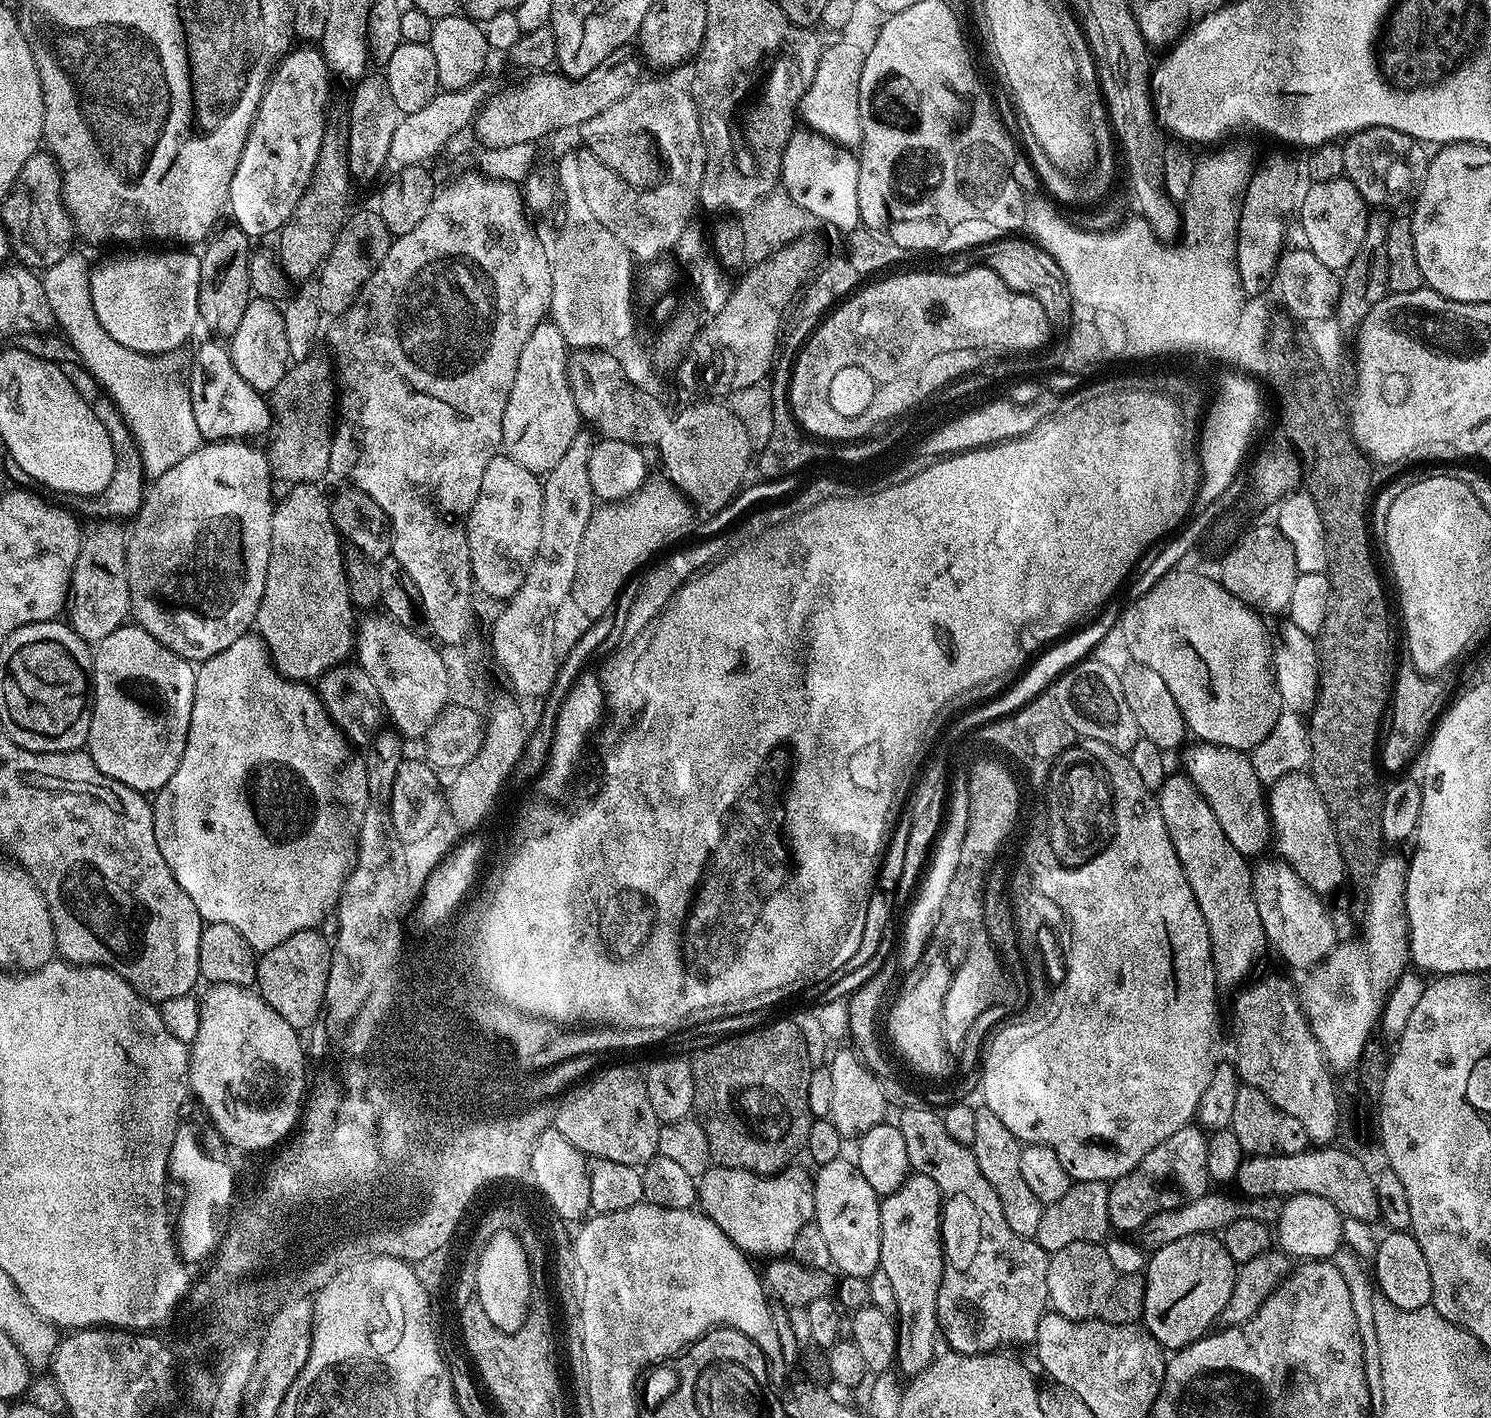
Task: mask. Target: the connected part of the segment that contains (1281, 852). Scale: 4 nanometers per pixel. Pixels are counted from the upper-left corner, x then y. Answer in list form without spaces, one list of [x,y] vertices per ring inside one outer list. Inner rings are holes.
[[[1307,771],[1288,772],[1270,784],[1266,792],[1266,805],[1268,808],[1268,822],[1272,828],[1271,839],[1276,844],[1275,855],[1284,860],[1292,869],[1294,874],[1306,886],[1310,886],[1317,894],[1330,892],[1340,884],[1340,879],[1345,879],[1345,864],[1340,853],[1338,838],[1331,814],[1327,810],[1326,802],[1319,793],[1318,786]]]

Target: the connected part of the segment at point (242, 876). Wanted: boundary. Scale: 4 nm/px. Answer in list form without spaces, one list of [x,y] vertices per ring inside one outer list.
[[[249,634],[249,635],[247,635],[247,636],[243,636],[243,637],[242,637],[242,638],[238,638],[238,642],[234,642],[234,643],[232,643],[232,644],[231,644],[231,645],[230,645],[230,646],[226,646],[226,650],[222,650],[222,654],[214,654],[214,655],[213,655],[213,656],[211,656],[211,657],[210,657],[210,658],[209,658],[209,660],[205,660],[205,661],[203,661],[203,663],[201,663],[201,664],[200,664],[200,665],[199,665],[199,667],[197,667],[197,668],[196,668],[196,689],[195,689],[195,690],[194,690],[194,706],[193,706],[193,707],[192,707],[192,713],[191,713],[191,714],[190,714],[190,730],[189,730],[189,731],[188,731],[188,737],[187,737],[187,738],[186,738],[186,750],[182,750],[182,758],[181,758],[181,759],[180,759],[180,761],[179,761],[179,762],[178,762],[178,770],[174,770],[174,778],[170,778],[170,782],[166,782],[166,786],[162,786],[162,787],[161,787],[161,788],[160,788],[160,791],[159,791],[159,792],[157,792],[157,793],[155,793],[155,796],[154,796],[154,803],[153,803],[153,804],[152,804],[152,817],[153,817],[153,818],[154,818],[154,838],[155,838],[155,839],[156,839],[156,841],[157,841],[157,842],[158,842],[158,850],[162,850],[162,858],[166,858],[166,866],[170,866],[170,870],[171,870],[171,871],[172,871],[172,873],[173,873],[173,874],[174,874],[174,878],[175,878],[175,879],[176,879],[176,881],[177,881],[177,882],[178,882],[178,886],[182,886],[182,890],[186,890],[186,894],[190,894],[190,902],[194,902],[194,906],[198,906],[198,914],[199,914],[199,915],[200,915],[200,918],[201,918],[201,920],[203,920],[203,921],[205,921],[205,922],[207,922],[207,923],[209,923],[209,924],[225,924],[225,925],[226,925],[226,926],[234,926],[234,930],[238,930],[238,934],[242,934],[242,938],[246,938],[246,942],[247,942],[247,943],[248,943],[248,944],[249,944],[249,945],[250,945],[250,946],[251,946],[251,948],[252,948],[252,951],[253,951],[253,952],[255,952],[255,953],[257,953],[257,954],[263,954],[263,953],[265,953],[265,952],[269,952],[269,951],[270,951],[270,950],[274,950],[274,946],[278,946],[278,942],[286,942],[286,938],[290,938],[290,934],[298,934],[298,933],[299,933],[299,932],[301,932],[301,931],[302,931],[302,930],[306,930],[306,929],[307,929],[307,928],[315,928],[315,929],[319,929],[319,926],[320,926],[320,923],[321,923],[321,922],[323,922],[323,920],[324,920],[324,919],[326,919],[326,917],[327,917],[327,916],[329,916],[329,915],[330,915],[330,913],[331,913],[331,912],[332,912],[332,911],[333,911],[333,909],[335,909],[335,907],[336,907],[336,904],[337,904],[337,902],[338,902],[338,901],[340,901],[340,892],[341,892],[341,891],[342,891],[342,889],[343,889],[343,888],[344,888],[344,881],[345,881],[345,880],[347,880],[347,878],[348,878],[348,873],[349,873],[349,872],[351,872],[351,871],[352,871],[352,865],[353,865],[353,863],[354,863],[354,861],[355,861],[355,858],[356,858],[356,842],[355,842],[355,839],[356,839],[356,833],[357,833],[357,831],[358,831],[358,824],[357,824],[357,821],[356,821],[356,820],[355,820],[355,819],[354,819],[354,812],[353,812],[353,816],[352,816],[352,808],[351,808],[351,806],[350,806],[350,805],[348,805],[348,804],[344,804],[344,792],[348,792],[348,791],[350,791],[350,790],[351,790],[351,788],[352,788],[352,787],[354,787],[354,786],[355,786],[355,784],[356,784],[356,787],[357,787],[357,784],[358,784],[358,781],[359,781],[359,780],[360,780],[360,779],[361,779],[361,776],[362,776],[362,772],[361,772],[361,769],[360,769],[360,768],[359,768],[359,767],[356,767],[356,768],[344,768],[344,763],[346,763],[346,762],[347,762],[347,760],[348,760],[348,748],[349,748],[349,749],[350,749],[350,744],[349,744],[349,741],[348,741],[348,740],[347,740],[347,739],[346,739],[346,737],[345,737],[345,735],[344,735],[344,733],[343,733],[343,732],[341,732],[341,731],[340,731],[340,728],[339,728],[339,727],[338,727],[338,725],[336,725],[336,724],[334,724],[334,723],[333,723],[333,722],[332,722],[332,718],[331,718],[331,716],[329,716],[329,714],[328,714],[328,710],[327,710],[327,708],[325,708],[325,706],[324,706],[324,703],[322,703],[322,702],[321,702],[321,700],[320,700],[320,698],[319,698],[319,696],[317,696],[317,695],[316,695],[316,693],[315,693],[315,691],[313,691],[313,689],[312,689],[312,688],[311,688],[311,687],[309,687],[309,685],[308,685],[308,684],[307,684],[307,683],[304,683],[304,682],[301,682],[301,681],[298,681],[298,680],[285,680],[285,679],[284,679],[284,677],[283,677],[283,676],[281,676],[281,675],[280,675],[280,671],[278,671],[278,669],[277,669],[277,668],[276,668],[276,666],[275,666],[275,663],[274,663],[274,661],[273,661],[273,659],[272,659],[272,657],[271,657],[271,656],[269,656],[269,654],[268,654],[268,647],[267,647],[267,646],[266,646],[266,645],[265,645],[265,644],[264,644],[264,642],[263,642],[263,640],[261,640],[261,639],[260,639],[260,637],[259,637],[259,635],[256,635],[256,634]]]

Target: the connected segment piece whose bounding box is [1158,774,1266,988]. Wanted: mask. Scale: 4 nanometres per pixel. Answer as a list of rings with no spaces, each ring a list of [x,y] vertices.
[[[1169,775],[1158,789],[1158,799],[1162,822],[1166,822],[1178,862],[1182,862],[1186,882],[1190,882],[1198,910],[1202,910],[1202,918],[1206,920],[1216,983],[1232,988],[1251,974],[1256,959],[1266,949],[1262,918],[1258,918],[1258,906],[1252,893],[1252,868],[1244,855],[1230,846],[1230,838],[1222,834],[1222,826],[1218,826],[1214,810],[1210,810],[1204,796],[1187,776]]]

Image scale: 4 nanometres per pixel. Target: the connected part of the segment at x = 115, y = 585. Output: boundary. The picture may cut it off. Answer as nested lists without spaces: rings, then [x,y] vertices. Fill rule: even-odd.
[[[104,518],[101,524],[83,533],[78,562],[72,571],[70,589],[70,626],[90,646],[94,646],[106,634],[114,634],[129,619],[128,610],[128,571],[126,554],[128,537],[119,519]]]

